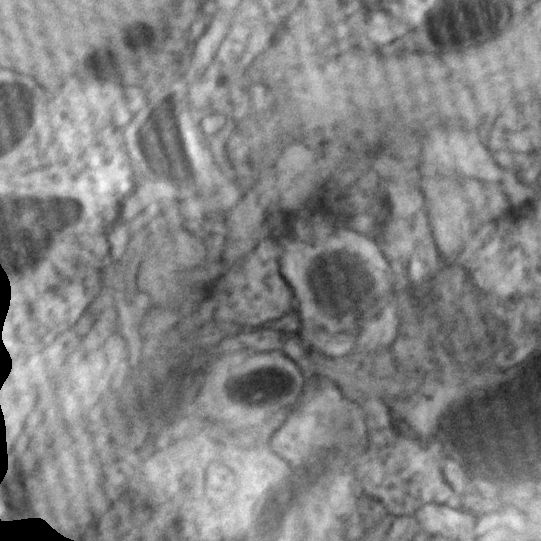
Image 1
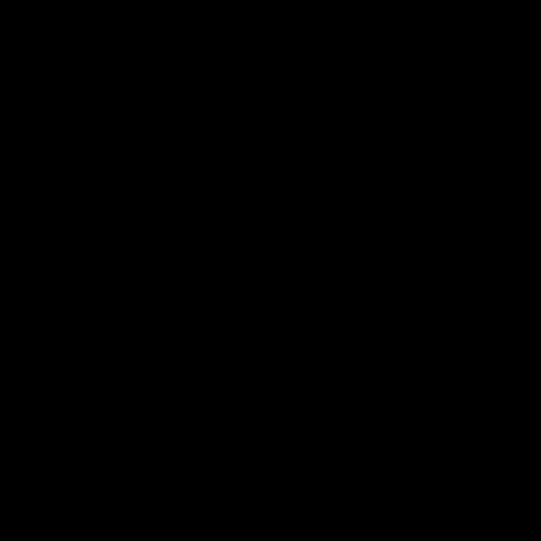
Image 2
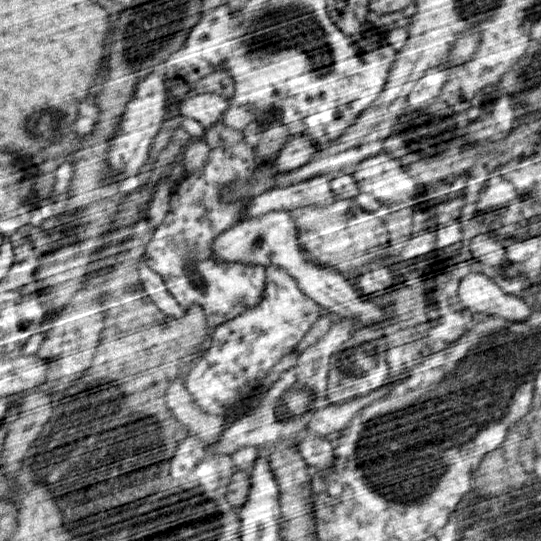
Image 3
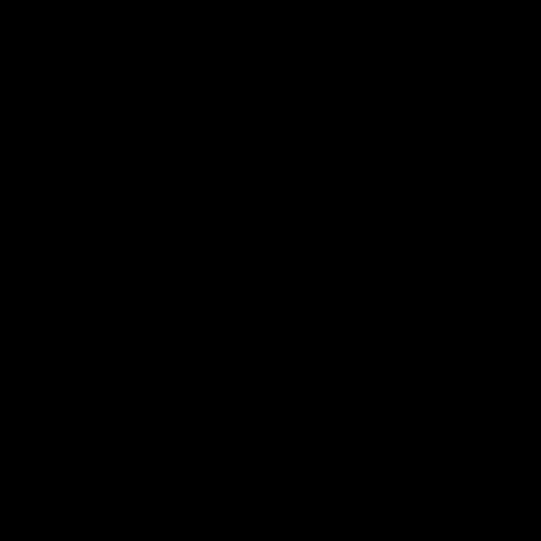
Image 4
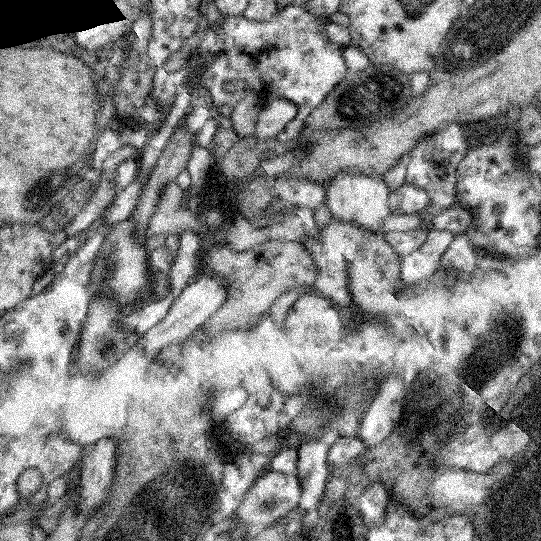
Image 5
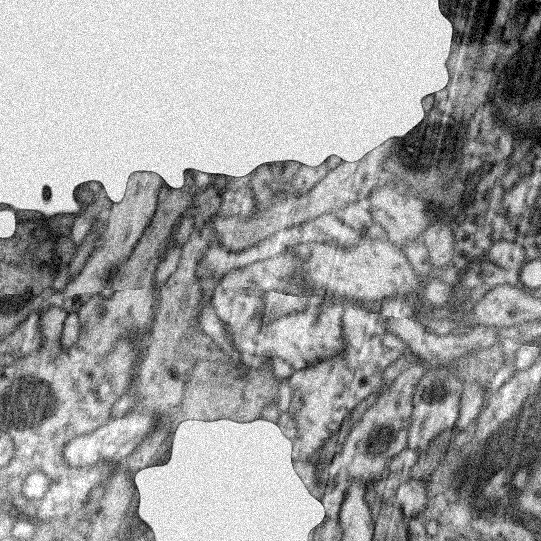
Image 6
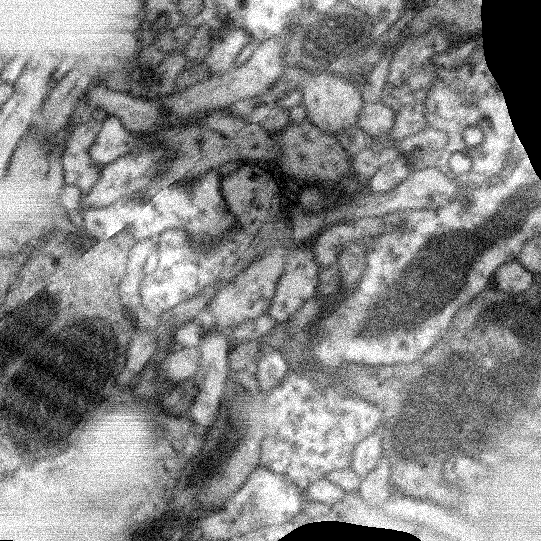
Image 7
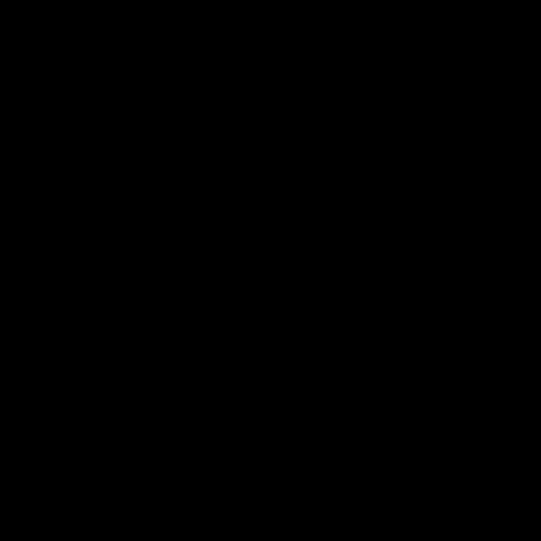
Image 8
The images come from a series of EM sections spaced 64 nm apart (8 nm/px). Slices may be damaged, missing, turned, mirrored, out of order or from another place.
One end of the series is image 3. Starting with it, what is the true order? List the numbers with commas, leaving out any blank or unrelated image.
3, 6, 7, 5, 1

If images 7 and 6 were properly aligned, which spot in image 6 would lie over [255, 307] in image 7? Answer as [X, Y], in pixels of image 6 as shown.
[392, 444]

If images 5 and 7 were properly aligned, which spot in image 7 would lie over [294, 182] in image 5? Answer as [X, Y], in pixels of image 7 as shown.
[248, 109]

